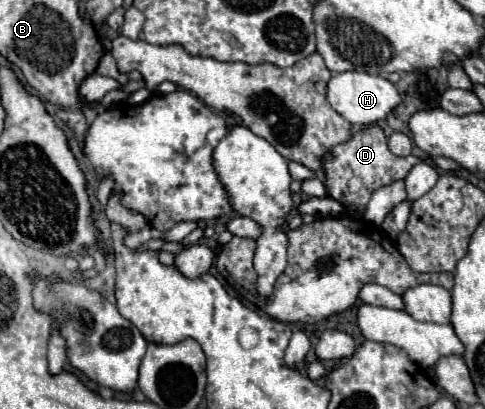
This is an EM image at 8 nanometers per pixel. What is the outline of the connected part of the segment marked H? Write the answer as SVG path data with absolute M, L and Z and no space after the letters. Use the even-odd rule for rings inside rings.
M344 71L344 73L338 73L330 79L330 83L328 83L328 101L348 123L368 127L368 125L378 123L380 119L386 119L388 113L396 105L400 105L402 97L400 97L396 85L390 83L384 77L368 75L368 73L362 73L362 71Z

